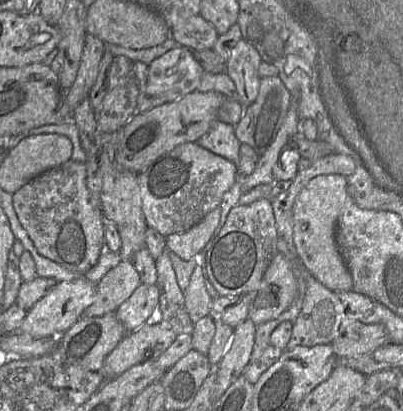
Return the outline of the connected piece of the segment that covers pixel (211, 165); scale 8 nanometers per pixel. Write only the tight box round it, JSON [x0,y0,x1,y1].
[139,142,238,237]

